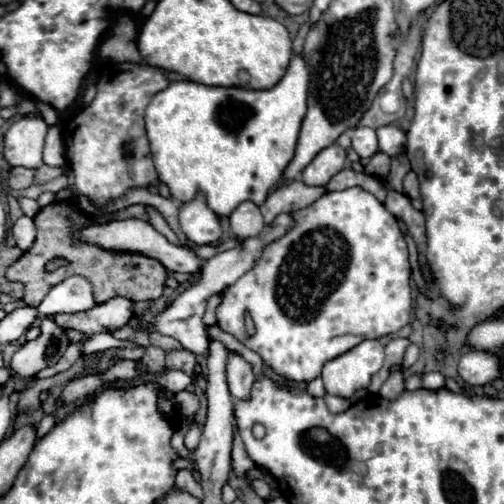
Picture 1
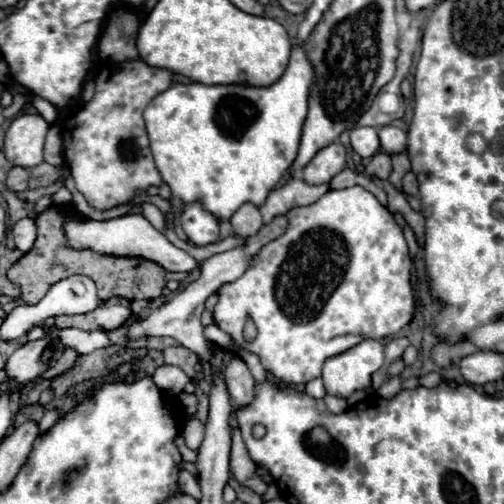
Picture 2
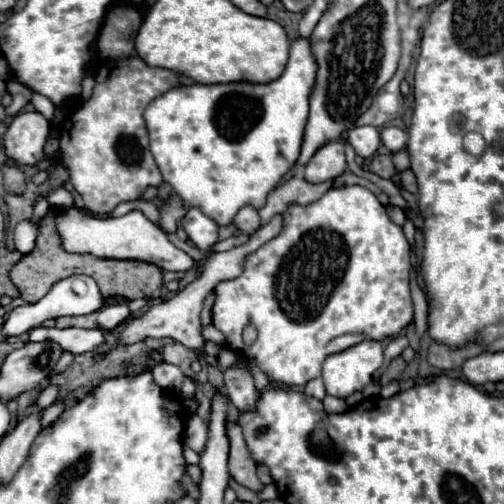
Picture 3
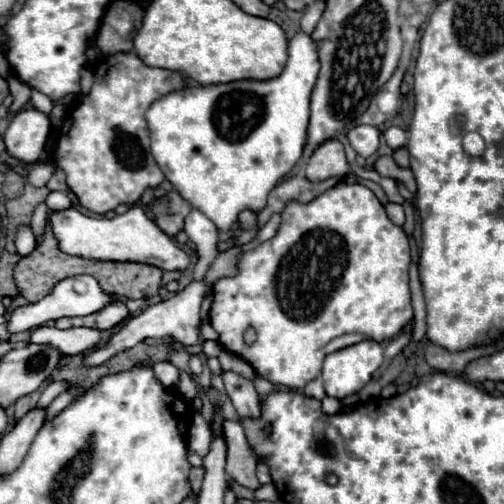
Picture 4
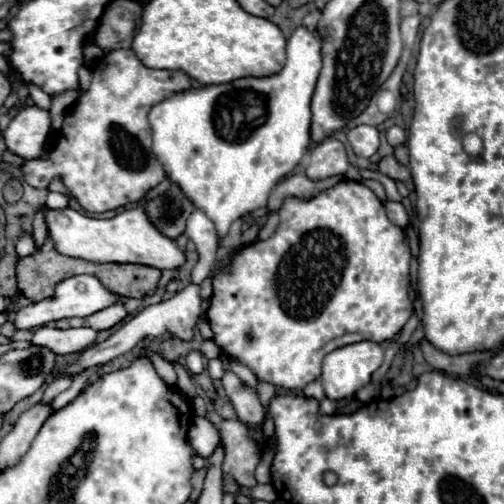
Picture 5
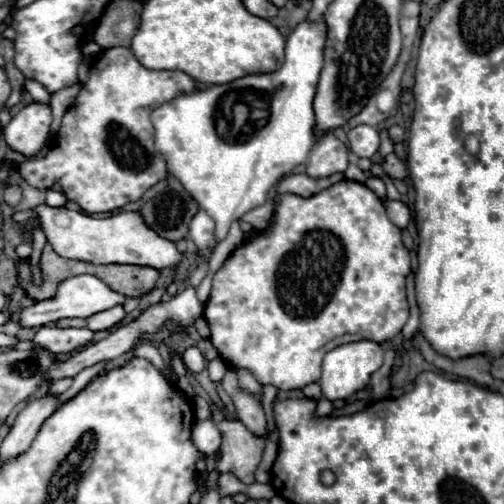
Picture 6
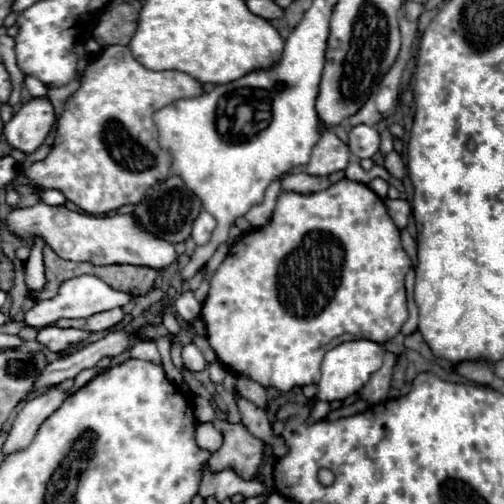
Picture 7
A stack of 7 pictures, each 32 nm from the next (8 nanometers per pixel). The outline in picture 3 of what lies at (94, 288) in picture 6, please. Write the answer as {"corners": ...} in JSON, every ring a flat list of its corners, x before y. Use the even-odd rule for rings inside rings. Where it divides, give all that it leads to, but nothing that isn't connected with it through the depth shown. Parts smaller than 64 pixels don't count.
{"corners":[[70,276,60,280,58,284,52,286,52,290,36,304,24,304,18,306,10,312,6,324,4,324,4,334,6,336,20,336,36,326,42,326,46,320,56,320,60,316,84,316,84,314,92,314,96,310,102,308,102,304,106,304,108,298,104,298,100,294,100,288,96,284,96,280,92,276]]}

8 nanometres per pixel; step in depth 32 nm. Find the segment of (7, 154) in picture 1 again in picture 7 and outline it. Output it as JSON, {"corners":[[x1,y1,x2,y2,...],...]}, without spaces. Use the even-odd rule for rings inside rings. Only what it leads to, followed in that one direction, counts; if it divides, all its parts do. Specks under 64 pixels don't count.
{"corners":[[46,96,32,98,26,104,22,104,14,118,4,126,4,134,12,148,30,154,46,140,54,120,56,114,52,102]]}

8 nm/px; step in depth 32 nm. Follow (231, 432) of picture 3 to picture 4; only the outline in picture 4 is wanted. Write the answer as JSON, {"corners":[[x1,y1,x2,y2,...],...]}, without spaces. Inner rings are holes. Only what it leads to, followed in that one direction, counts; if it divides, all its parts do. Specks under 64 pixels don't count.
{"corners":[[224,420,222,424,222,438,228,444,228,456,226,456,226,474,238,482,240,486,246,486,250,490,256,490,260,482,256,480,256,464,258,456,254,454,254,448,248,444,244,426,236,420]]}

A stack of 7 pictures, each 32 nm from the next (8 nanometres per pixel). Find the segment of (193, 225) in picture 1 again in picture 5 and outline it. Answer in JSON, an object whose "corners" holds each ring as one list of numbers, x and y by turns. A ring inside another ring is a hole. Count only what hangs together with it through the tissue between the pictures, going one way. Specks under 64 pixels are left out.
{"corners":[[196,210,188,218,186,236,196,244,200,254,200,260,192,270,192,284,200,284,210,274,210,266,214,262,214,254,218,246,218,236,216,236,212,220,202,210]]}

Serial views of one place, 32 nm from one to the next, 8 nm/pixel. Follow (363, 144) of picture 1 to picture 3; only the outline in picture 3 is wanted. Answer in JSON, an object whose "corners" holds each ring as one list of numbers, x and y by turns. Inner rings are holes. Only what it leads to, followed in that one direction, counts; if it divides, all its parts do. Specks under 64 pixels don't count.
{"corners":[[356,126,348,132,348,142,352,144,358,156,370,158,380,146,380,132,374,126]]}

